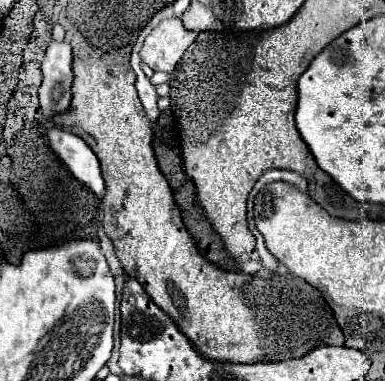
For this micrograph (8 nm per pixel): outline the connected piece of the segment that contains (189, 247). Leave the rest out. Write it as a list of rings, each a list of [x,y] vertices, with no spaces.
[[[92,48],[88,56],[76,56],[72,106],[68,110],[68,116],[64,114],[60,122],[62,130],[74,132],[82,140],[86,140],[86,144],[94,150],[102,164],[102,176],[106,180],[106,194],[102,200],[102,226],[106,236],[116,246],[116,256],[124,266],[124,272],[136,278],[144,286],[144,290],[148,290],[150,298],[156,300],[156,304],[160,304],[160,308],[176,320],[176,326],[210,360],[274,362],[300,358],[318,346],[342,346],[344,336],[340,332],[340,326],[336,324],[336,318],[332,316],[332,310],[324,302],[322,294],[306,280],[296,278],[294,286],[292,274],[276,274],[264,270],[262,282],[250,282],[250,274],[232,274],[222,268],[214,268],[214,264],[200,254],[196,240],[182,222],[172,188],[158,168],[152,150],[152,122],[148,120],[146,110],[142,108],[136,94],[136,74],[130,70],[128,60],[128,48],[112,48],[112,52],[96,52],[96,48]]]

